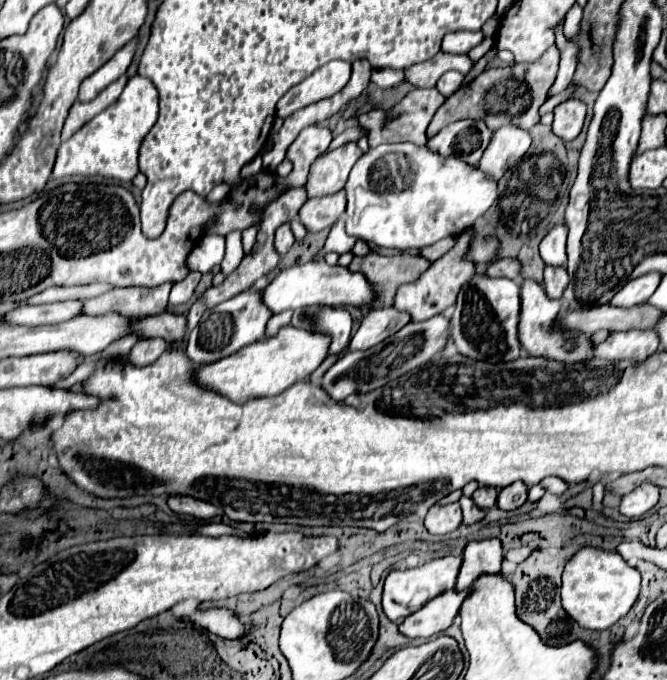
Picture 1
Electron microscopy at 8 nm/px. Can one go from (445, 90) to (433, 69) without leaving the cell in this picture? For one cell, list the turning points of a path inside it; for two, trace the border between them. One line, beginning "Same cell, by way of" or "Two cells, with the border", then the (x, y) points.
Two cells, with the border (436, 87), (436, 84), (438, 83), (438, 80), (442, 77), (442, 74), (445, 74), (450, 70), (461, 72), (464, 76)

